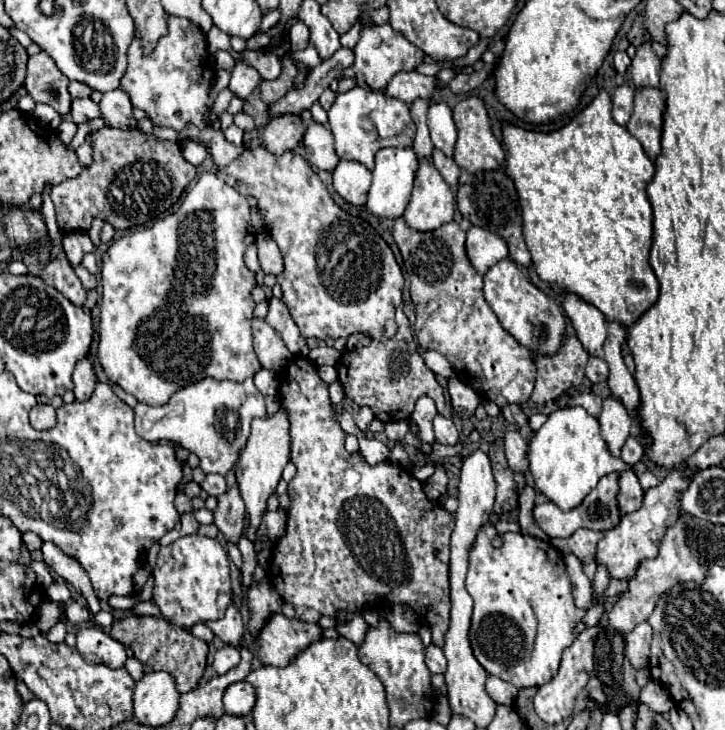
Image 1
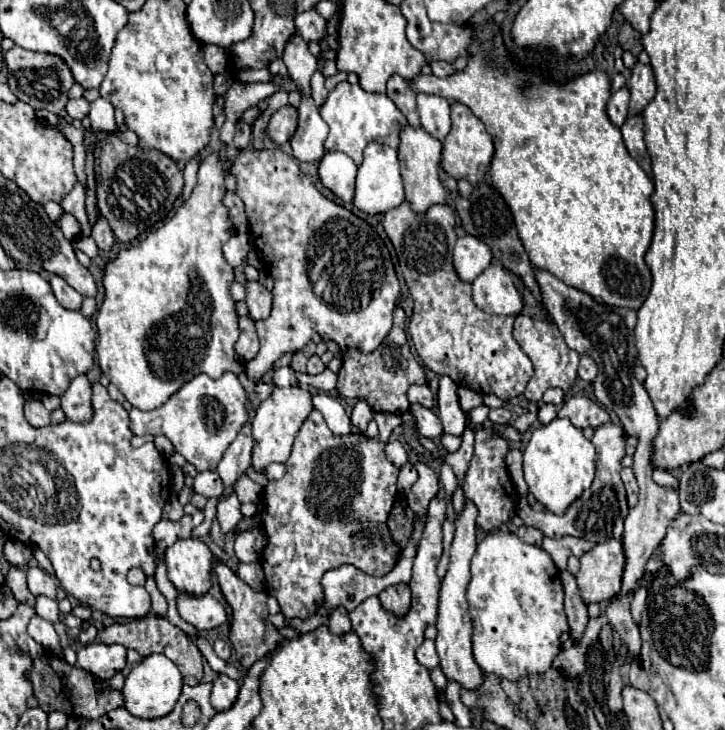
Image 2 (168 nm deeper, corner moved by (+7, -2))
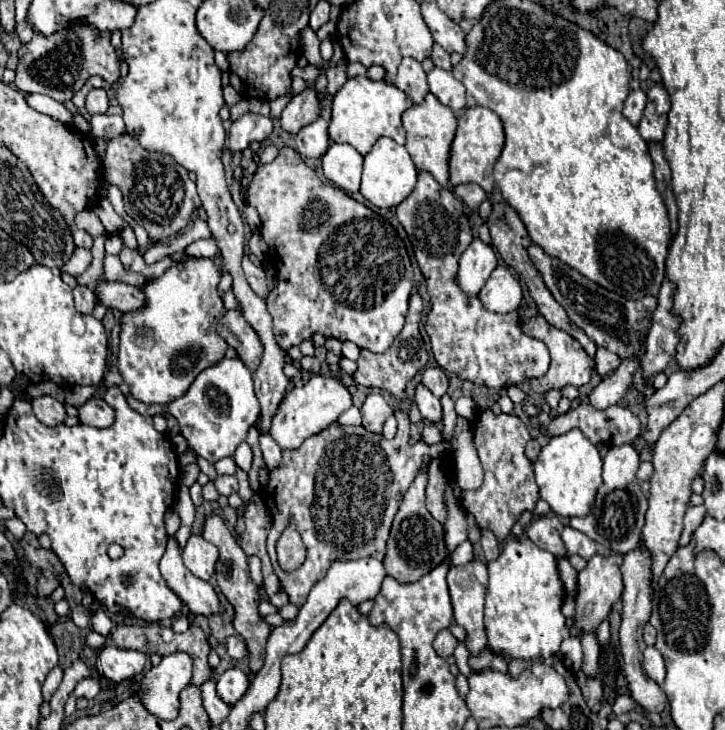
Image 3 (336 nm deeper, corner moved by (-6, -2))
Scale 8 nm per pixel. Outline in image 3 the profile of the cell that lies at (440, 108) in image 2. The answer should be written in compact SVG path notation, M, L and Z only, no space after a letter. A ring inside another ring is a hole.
M433 67L429 73L429 89L431 93L443 103L449 105L453 111L461 111L465 107L465 87L461 81L453 77L451 71L441 67Z

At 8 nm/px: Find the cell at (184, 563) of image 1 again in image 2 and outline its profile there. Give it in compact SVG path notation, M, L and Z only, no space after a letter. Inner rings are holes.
M180 539L166 549L168 579L180 593L206 595L212 587L212 551L200 539Z

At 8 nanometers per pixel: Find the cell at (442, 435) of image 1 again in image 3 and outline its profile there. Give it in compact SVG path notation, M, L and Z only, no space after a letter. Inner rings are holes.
M421 383L417 385L413 401L417 403L423 419L427 419L431 423L439 423L441 421L441 403L425 385L421 385Z

